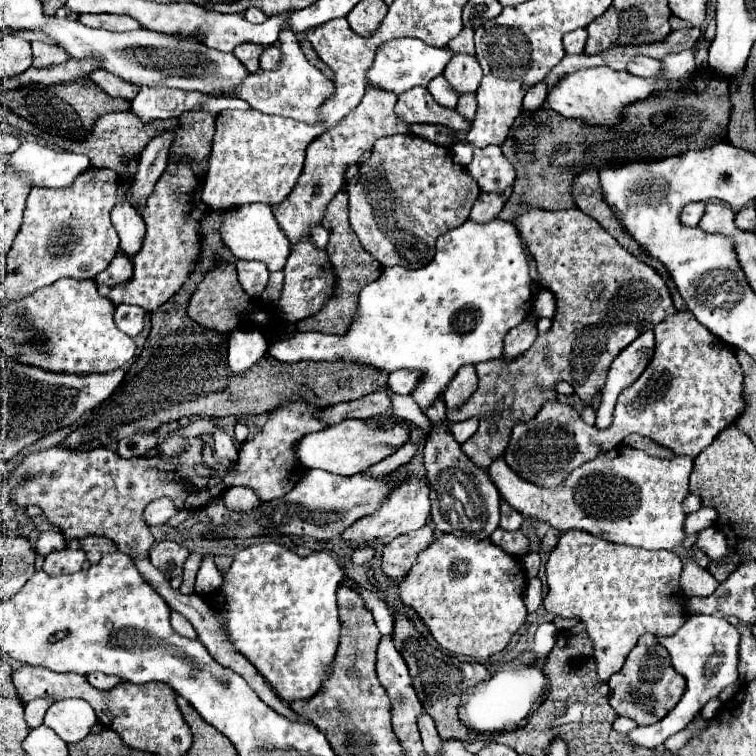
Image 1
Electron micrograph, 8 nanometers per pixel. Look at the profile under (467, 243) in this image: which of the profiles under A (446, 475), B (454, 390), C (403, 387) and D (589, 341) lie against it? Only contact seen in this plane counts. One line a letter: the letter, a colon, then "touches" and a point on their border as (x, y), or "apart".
A: touches (433, 402)
B: touches (454, 376)
C: touches (411, 371)
D: touches (486, 360)

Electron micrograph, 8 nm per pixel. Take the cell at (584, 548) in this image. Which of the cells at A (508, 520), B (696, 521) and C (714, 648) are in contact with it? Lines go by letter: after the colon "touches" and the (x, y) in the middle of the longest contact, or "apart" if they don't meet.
A: apart
B: apart
C: touches (673, 632)

